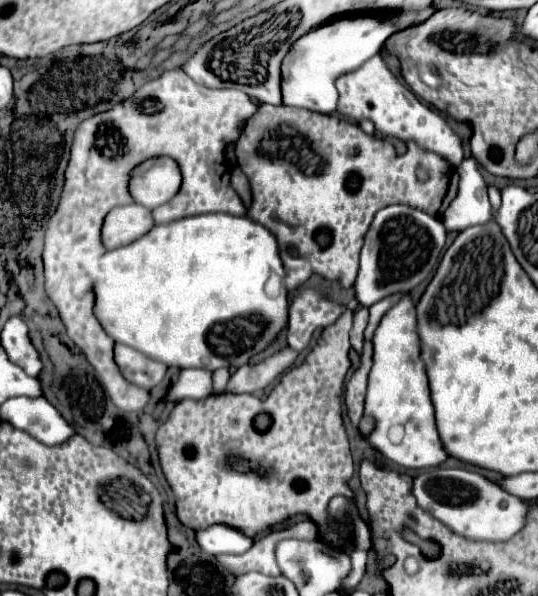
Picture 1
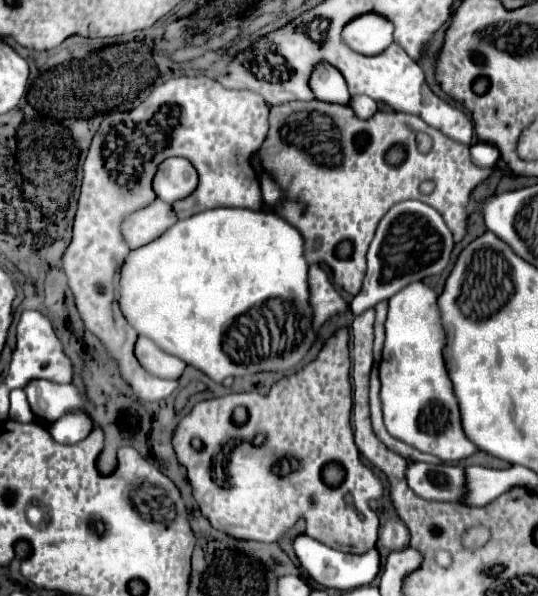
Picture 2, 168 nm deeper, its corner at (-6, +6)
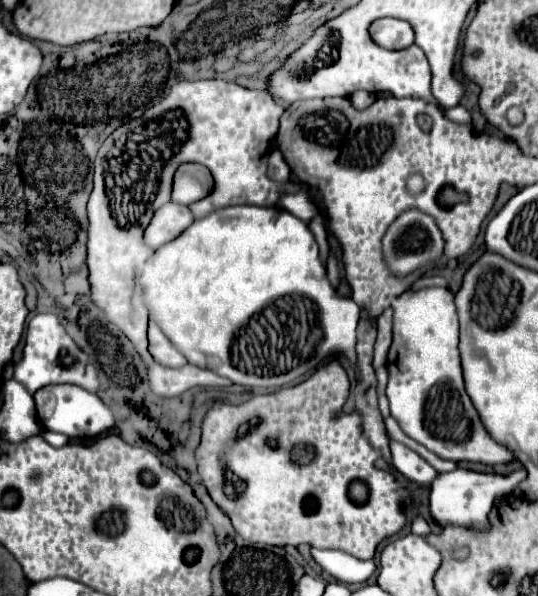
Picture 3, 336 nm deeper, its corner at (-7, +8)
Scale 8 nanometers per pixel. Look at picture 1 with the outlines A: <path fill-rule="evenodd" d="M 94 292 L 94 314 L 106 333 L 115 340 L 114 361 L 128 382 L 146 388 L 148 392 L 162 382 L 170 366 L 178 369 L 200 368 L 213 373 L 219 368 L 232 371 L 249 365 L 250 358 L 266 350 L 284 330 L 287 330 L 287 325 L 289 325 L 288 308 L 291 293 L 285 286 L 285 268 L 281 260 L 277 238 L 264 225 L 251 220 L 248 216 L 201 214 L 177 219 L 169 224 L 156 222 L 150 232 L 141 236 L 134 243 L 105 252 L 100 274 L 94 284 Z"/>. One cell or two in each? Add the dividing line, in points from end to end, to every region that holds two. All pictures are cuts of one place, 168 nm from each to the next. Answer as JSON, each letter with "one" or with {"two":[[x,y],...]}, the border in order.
{"A":{"two":[[115,343],[130,345],[153,359],[162,361],[168,367]]}}

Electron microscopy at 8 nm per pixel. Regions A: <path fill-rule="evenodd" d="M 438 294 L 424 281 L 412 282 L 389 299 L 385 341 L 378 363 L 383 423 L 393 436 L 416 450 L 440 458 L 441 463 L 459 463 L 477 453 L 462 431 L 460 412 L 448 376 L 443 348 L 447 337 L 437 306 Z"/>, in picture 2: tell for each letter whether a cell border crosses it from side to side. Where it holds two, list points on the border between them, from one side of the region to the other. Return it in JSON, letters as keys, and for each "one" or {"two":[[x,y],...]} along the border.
{"A":"one"}

